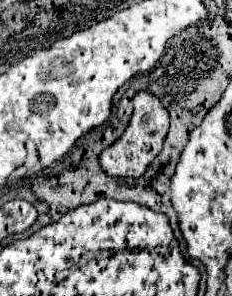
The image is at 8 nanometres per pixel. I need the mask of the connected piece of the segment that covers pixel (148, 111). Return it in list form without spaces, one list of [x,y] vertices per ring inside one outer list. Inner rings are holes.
[[[141,90],[133,98],[133,104],[135,104],[135,110],[133,110],[133,116],[131,116],[127,130],[109,150],[103,150],[103,154],[101,154],[101,166],[111,176],[135,176],[135,178],[139,178],[145,172],[147,164],[161,152],[163,140],[165,140],[167,130],[169,130],[169,112],[161,104],[161,100],[155,98],[155,94]]]

